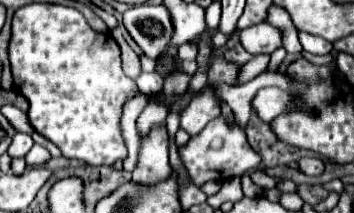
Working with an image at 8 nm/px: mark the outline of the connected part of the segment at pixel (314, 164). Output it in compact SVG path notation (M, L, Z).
M302 157L300 161L300 169L306 175L322 175L324 173L324 161L318 157Z

